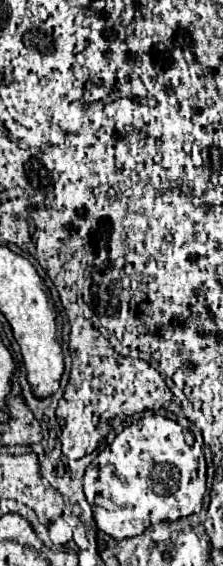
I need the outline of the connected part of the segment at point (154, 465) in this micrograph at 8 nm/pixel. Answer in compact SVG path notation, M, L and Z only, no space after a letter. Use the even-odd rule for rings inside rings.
M150 414L124 428L112 444L108 444L86 468L84 494L92 506L96 526L116 540L132 538L142 534L150 524L172 522L190 514L200 512L206 488L205 456L202 433L193 424L188 428L178 426L174 420Z

